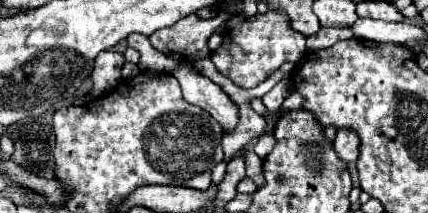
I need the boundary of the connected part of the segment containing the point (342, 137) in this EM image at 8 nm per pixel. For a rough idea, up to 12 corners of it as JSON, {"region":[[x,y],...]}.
{"region":[[337,130],[335,152],[347,164],[359,156],[359,136]]}

